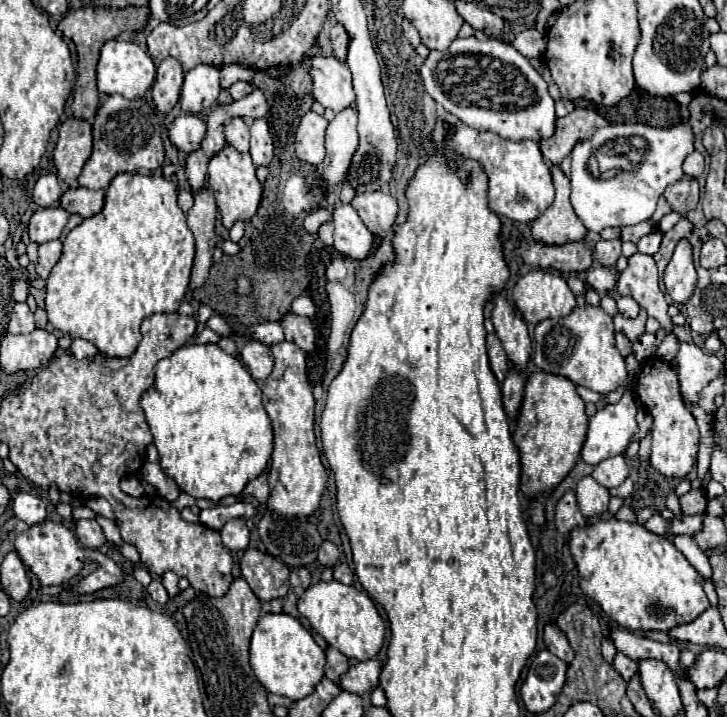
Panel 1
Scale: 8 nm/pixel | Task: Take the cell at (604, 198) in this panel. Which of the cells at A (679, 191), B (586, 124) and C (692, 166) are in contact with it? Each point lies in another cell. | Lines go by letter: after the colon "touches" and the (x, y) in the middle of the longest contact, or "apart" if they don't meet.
A: touches (672, 183)
B: touches (588, 138)
C: touches (684, 160)

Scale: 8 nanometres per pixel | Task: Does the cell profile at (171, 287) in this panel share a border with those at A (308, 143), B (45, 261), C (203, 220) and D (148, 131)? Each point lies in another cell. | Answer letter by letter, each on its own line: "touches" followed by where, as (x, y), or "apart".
A: apart
B: touches (57, 261)
C: touches (194, 251)
D: touches (130, 172)

